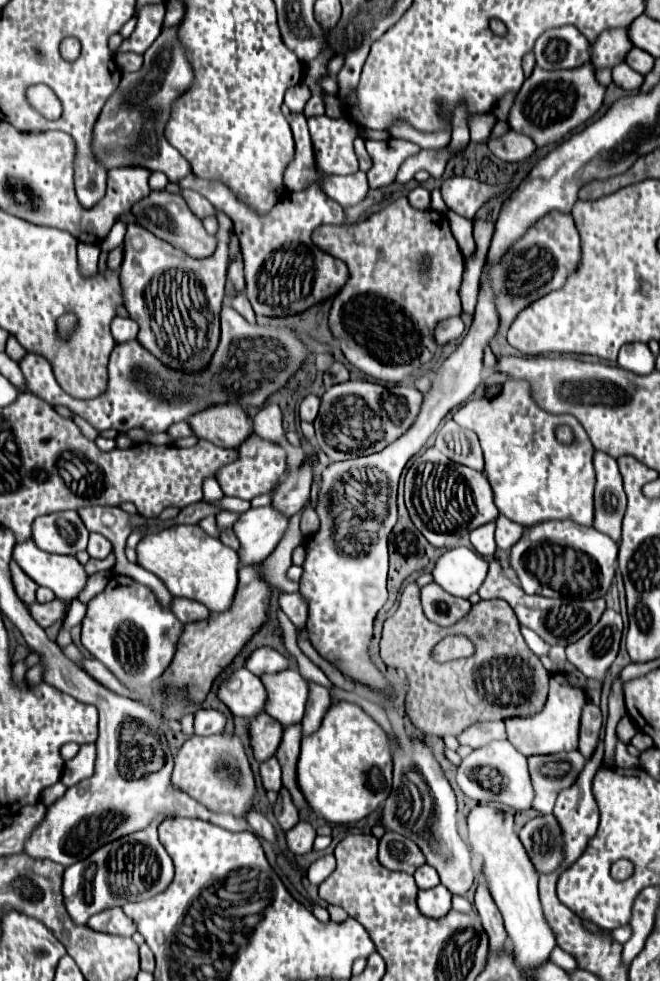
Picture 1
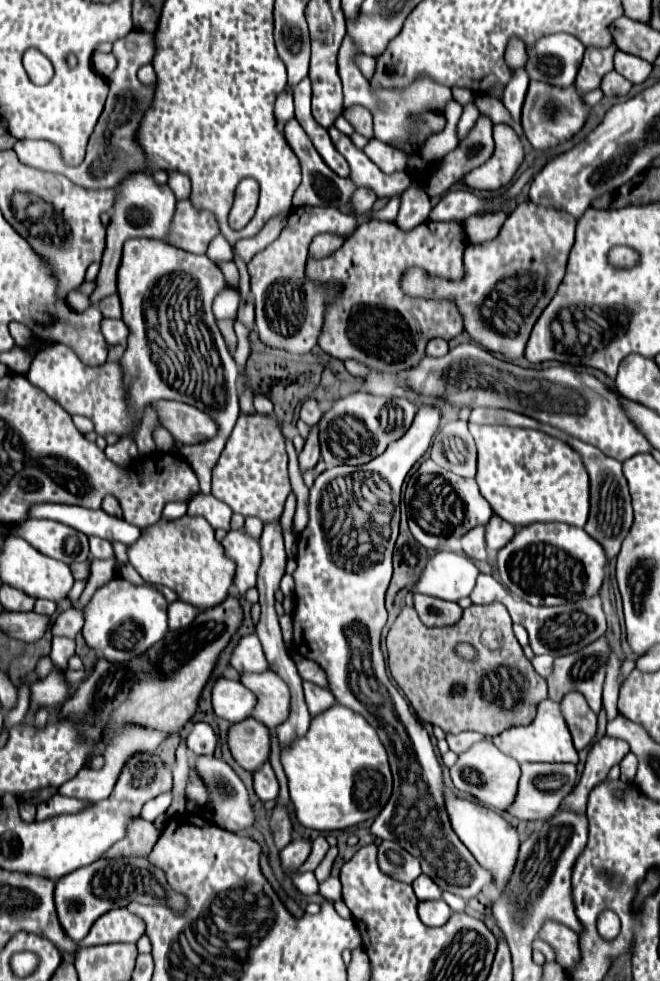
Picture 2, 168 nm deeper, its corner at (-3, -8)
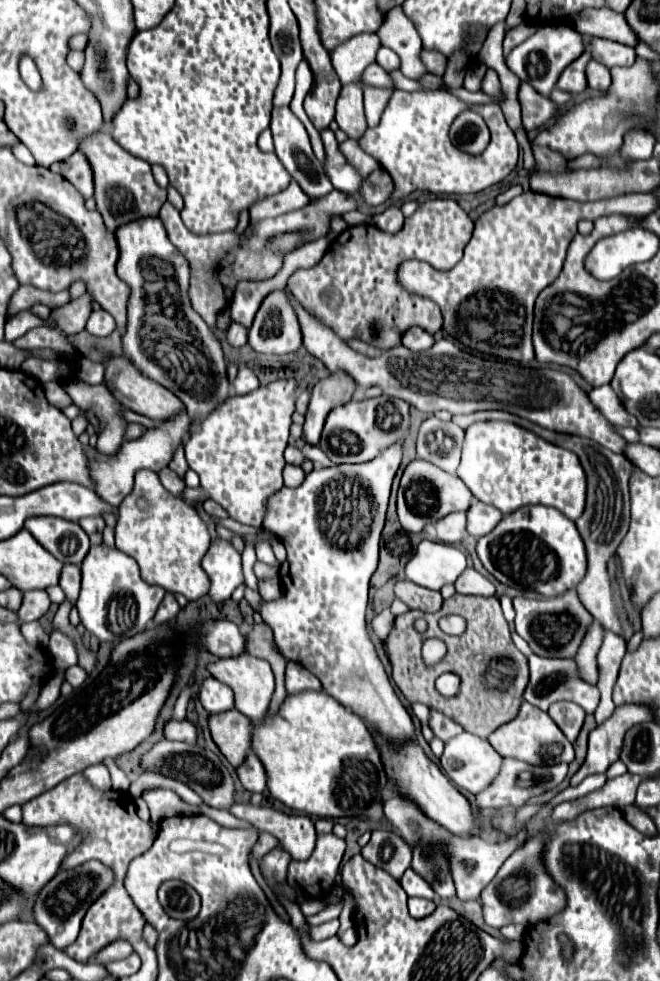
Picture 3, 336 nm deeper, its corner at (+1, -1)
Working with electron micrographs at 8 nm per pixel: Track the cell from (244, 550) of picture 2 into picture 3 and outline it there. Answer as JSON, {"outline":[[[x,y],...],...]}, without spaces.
{"outline":[[[218,538],[206,552],[202,568],[210,576],[210,596],[214,602],[222,602],[232,596],[232,592],[244,584],[242,574],[242,554],[232,546],[232,542]]]}

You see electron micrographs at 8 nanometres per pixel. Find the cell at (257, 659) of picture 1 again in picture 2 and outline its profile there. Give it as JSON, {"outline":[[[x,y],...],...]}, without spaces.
{"outline":[[[256,633],[252,635],[246,635],[242,637],[232,655],[230,655],[230,665],[242,673],[242,671],[250,671],[250,673],[262,673],[268,669],[268,661],[264,657],[264,651],[262,651],[262,645],[260,641],[256,639]]]}

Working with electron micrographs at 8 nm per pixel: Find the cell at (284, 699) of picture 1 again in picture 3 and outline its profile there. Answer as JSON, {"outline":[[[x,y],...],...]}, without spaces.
{"outline":[[[244,654],[244,656],[236,656],[236,658],[218,660],[218,662],[210,664],[208,670],[212,672],[214,678],[218,678],[220,682],[228,684],[234,690],[236,710],[240,710],[244,716],[248,716],[254,724],[264,720],[268,706],[270,706],[270,700],[272,700],[272,694],[274,694],[274,674],[272,674],[272,668],[266,660]]]}

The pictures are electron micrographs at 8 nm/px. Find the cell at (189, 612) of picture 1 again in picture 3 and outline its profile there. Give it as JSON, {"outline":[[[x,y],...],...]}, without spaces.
{"outline":[[[166,592],[166,596],[164,596],[164,602],[160,604],[160,608],[158,608],[156,616],[154,616],[154,624],[168,622],[168,620],[176,618],[176,616],[178,616],[178,612],[180,612],[180,604],[176,602],[174,594],[168,594],[168,592]]]}

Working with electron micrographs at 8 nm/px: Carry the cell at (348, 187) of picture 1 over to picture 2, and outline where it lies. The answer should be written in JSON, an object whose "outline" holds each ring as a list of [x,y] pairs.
{"outline":[[[290,119],[284,127],[284,137],[286,137],[286,143],[292,145],[292,151],[294,155],[298,157],[300,161],[300,169],[302,169],[302,183],[300,187],[296,189],[294,193],[294,207],[302,207],[302,205],[332,205],[332,207],[344,207],[348,205],[352,193],[356,191],[356,185],[350,181],[350,179],[344,179],[344,177],[338,177],[318,155],[318,151],[314,149],[312,141],[308,139],[306,131],[300,127],[300,123],[296,119]]]}

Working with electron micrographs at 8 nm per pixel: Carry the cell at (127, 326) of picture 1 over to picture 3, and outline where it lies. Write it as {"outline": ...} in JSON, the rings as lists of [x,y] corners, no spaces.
{"outline":[[[94,310],[86,324],[86,330],[94,336],[110,336],[114,328],[116,328],[116,322],[106,310]]]}

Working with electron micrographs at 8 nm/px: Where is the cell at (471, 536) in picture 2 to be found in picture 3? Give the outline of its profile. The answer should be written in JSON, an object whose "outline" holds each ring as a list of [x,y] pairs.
{"outline":[[[456,512],[452,516],[446,516],[444,520],[440,520],[440,524],[434,524],[438,538],[442,542],[448,544],[460,544],[462,538],[468,534],[466,532],[466,514],[464,512]]]}

